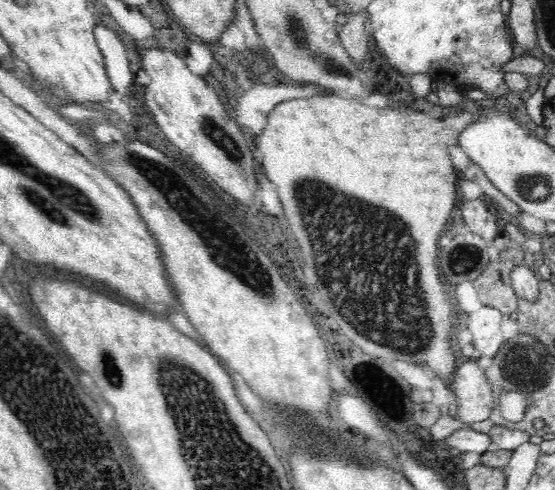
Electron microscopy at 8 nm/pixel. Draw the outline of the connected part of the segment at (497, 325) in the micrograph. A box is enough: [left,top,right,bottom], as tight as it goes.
[467,307,505,357]

